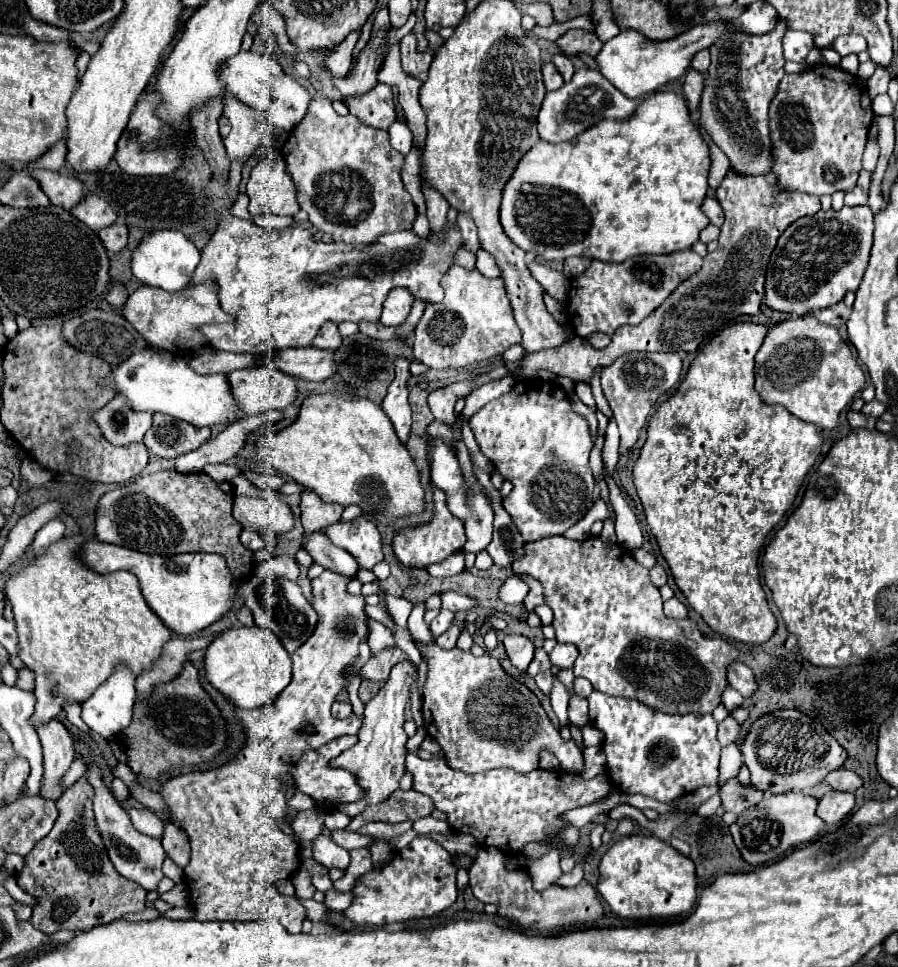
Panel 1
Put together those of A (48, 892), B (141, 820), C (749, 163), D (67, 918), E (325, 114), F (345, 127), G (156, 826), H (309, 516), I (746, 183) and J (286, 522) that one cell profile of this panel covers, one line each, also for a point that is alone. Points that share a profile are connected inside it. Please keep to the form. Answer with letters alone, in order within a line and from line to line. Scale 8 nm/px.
A D
B G
C
E F
H
I
J

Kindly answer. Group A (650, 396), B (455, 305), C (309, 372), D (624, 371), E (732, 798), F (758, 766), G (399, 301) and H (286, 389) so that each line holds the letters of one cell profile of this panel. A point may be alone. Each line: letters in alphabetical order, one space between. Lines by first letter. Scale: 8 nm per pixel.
A D
B
C
E
F
G
H

